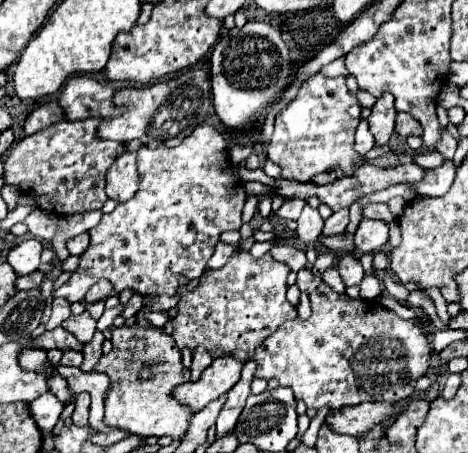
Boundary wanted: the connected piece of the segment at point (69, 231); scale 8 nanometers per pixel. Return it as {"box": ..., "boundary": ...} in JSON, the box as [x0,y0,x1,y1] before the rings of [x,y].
{"box":[51,210,103,262],"boundary":[[[97,210],[97,212],[85,212],[85,214],[75,214],[75,216],[67,216],[67,218],[61,218],[61,226],[59,226],[59,232],[55,238],[51,238],[51,246],[59,258],[59,262],[63,262],[69,254],[67,254],[67,248],[65,248],[65,242],[81,232],[89,232],[91,226],[95,226],[99,220],[101,220],[103,212]]]}

